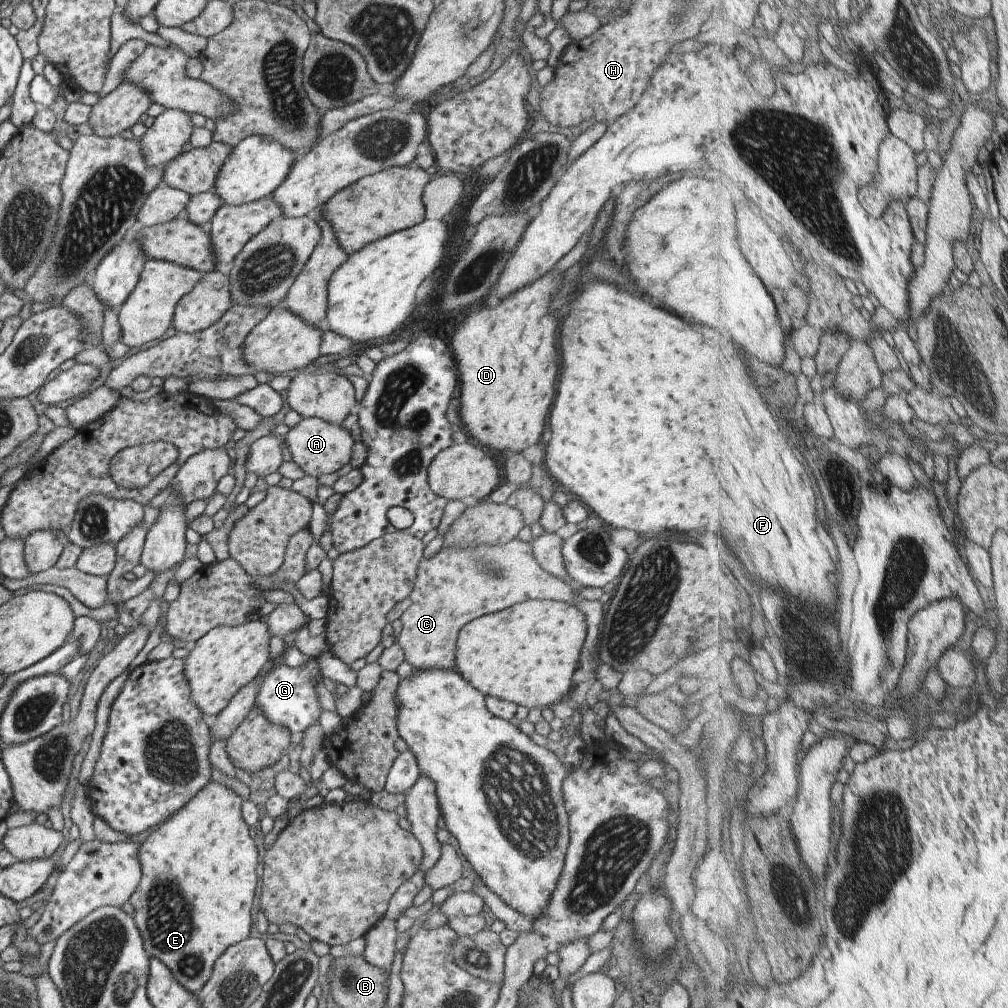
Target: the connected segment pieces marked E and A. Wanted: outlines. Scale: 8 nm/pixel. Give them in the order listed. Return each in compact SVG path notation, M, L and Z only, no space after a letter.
M211 780L184 808L175 812L162 826L158 826L148 838L145 838L144 842L140 843L140 850L138 850L138 858L142 864L141 879L138 888L129 900L134 908L134 922L144 941L144 950L152 958L161 960L162 964L172 972L172 976L177 978L178 982L192 994L196 994L208 982L212 976L212 967L216 960L222 956L222 953L226 952L229 946L242 942L250 936L250 928L252 928L250 910L252 910L254 896L256 896L254 892L256 892L256 884L258 884L258 856L260 854L258 854L258 847L256 847L254 839L250 838L250 827L242 818L242 804L244 804L242 798L234 790Z
M303 418L284 437L288 450L292 454L292 461L304 470L306 476L317 479L325 474L347 469L352 458L352 446L355 443L346 428L337 424L328 424L320 418Z

